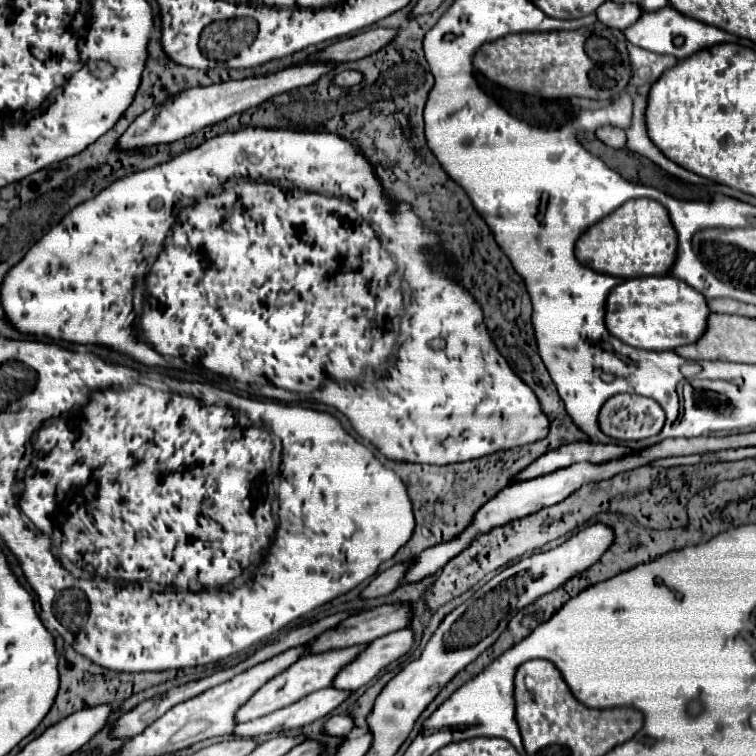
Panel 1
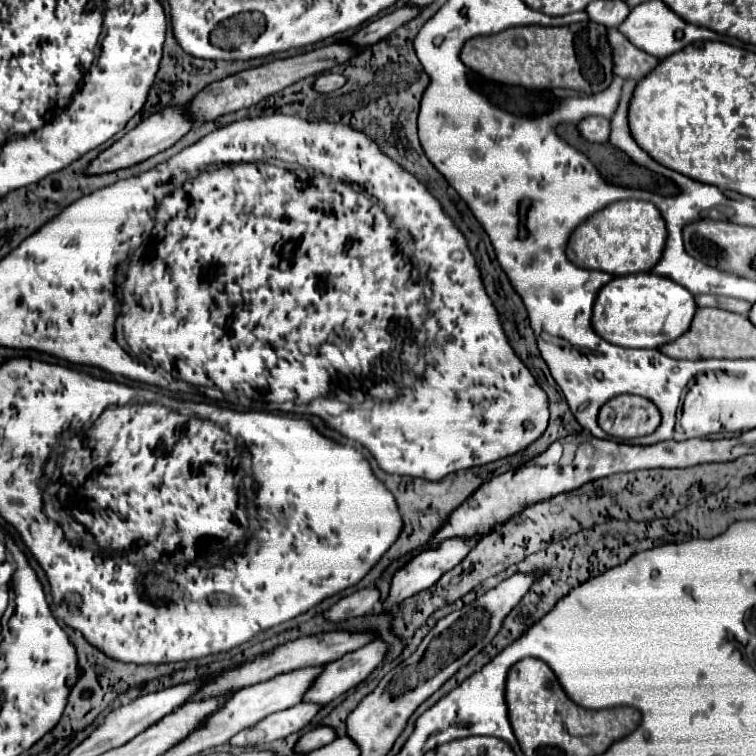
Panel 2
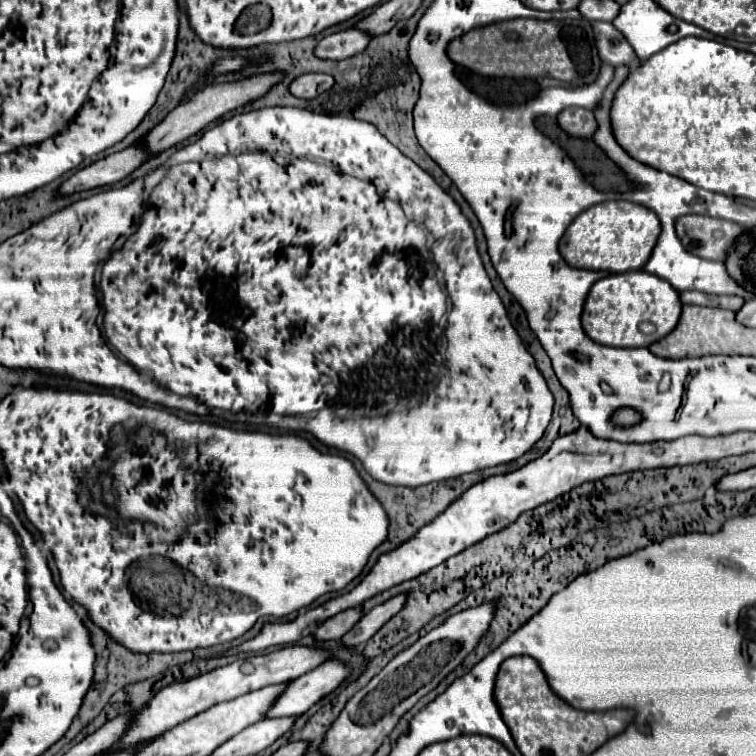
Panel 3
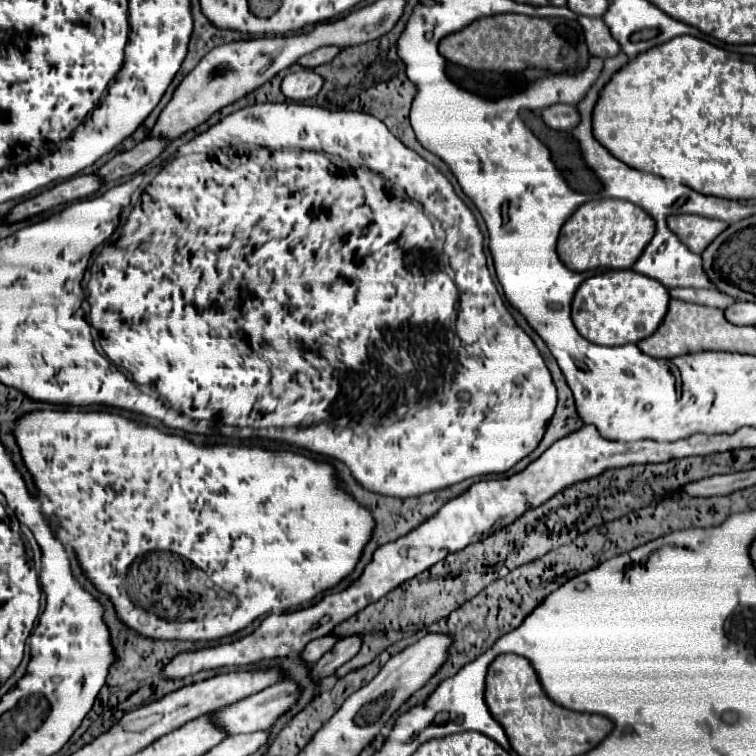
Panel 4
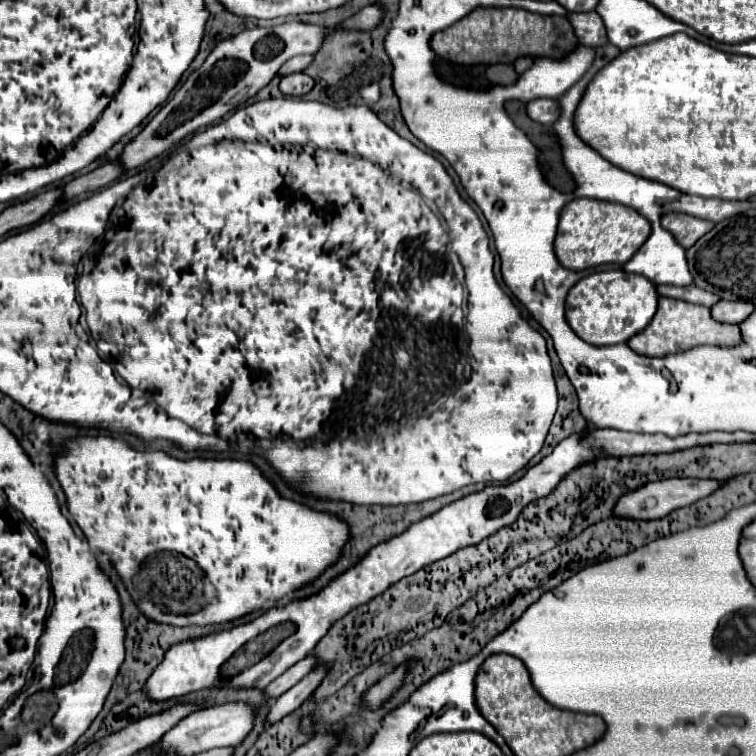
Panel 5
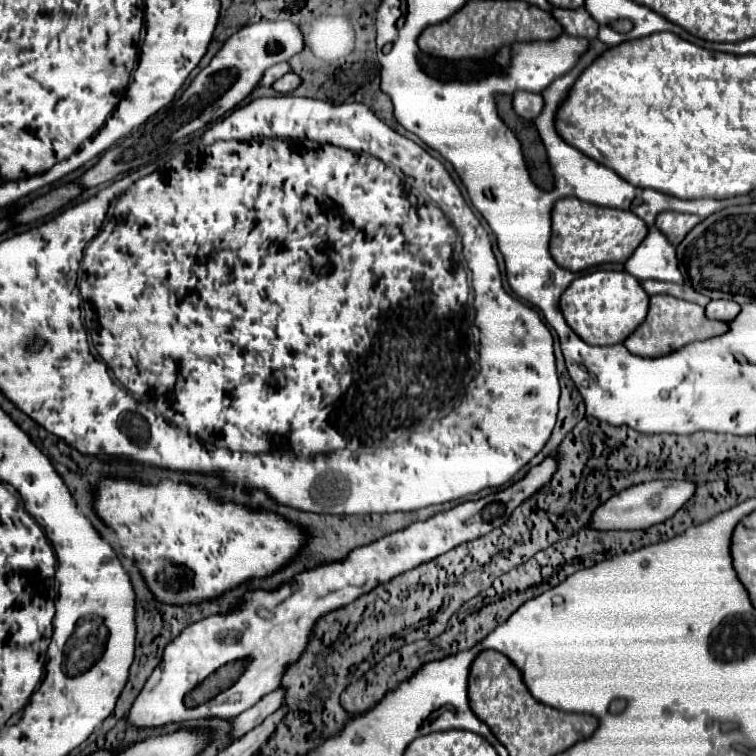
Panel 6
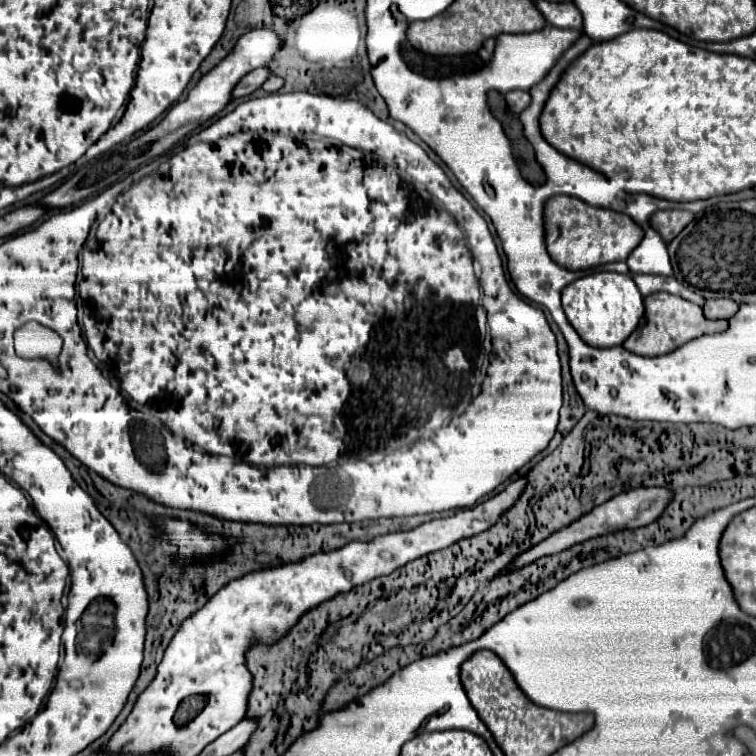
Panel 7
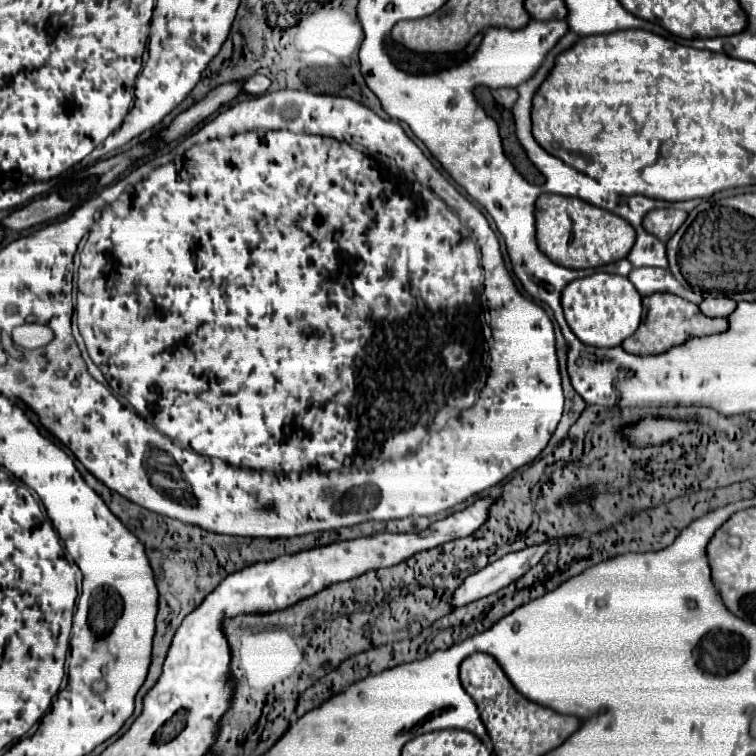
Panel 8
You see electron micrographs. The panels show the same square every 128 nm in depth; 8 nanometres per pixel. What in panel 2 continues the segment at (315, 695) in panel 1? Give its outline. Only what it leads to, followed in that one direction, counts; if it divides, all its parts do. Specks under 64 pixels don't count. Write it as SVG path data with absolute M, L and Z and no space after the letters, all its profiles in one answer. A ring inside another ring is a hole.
M300 702L288 710L274 712L260 720L258 724L240 730L236 736L230 738L232 746L254 746L254 744L264 744L272 742L284 736L290 736L298 730L302 730L310 720L324 708L324 704L308 704Z

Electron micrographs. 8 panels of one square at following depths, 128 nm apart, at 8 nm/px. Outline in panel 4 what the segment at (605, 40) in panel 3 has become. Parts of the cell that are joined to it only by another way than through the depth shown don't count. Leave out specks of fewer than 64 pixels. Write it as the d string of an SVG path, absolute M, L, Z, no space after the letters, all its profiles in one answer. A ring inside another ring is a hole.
M580 16L578 22L584 28L584 36L586 36L586 44L592 56L598 58L614 58L620 54L620 44L612 38L608 26L604 24L602 18L588 18L588 16Z

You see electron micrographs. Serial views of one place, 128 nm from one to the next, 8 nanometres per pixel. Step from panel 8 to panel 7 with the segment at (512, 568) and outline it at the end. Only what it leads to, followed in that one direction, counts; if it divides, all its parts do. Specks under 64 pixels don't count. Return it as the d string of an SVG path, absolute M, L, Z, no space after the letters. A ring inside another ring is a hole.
M632 488L632 492L622 492L620 496L614 496L612 500L608 500L608 504L600 504L600 508L594 508L592 512L582 516L580 520L572 522L562 532L552 534L548 540L532 546L524 554L520 554L510 568L530 564L532 560L538 560L540 556L556 554L560 550L570 548L572 544L578 544L578 542L584 542L584 540L590 540L590 538L596 538L596 536L602 536L602 534L608 534L608 532L620 532L620 530L632 530L632 528L648 526L648 524L656 522L664 514L664 510L668 508L670 500L672 500L672 492L668 492L666 488ZM646 502L652 502L652 504L646 506Z

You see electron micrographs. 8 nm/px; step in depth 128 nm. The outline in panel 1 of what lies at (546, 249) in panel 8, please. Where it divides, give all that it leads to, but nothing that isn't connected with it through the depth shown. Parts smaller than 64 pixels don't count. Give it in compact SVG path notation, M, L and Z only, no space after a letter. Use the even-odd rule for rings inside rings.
M650 198L628 200L612 214L590 226L576 242L576 258L582 266L602 274L628 278L664 276L676 262L678 234L672 226L668 210Z

